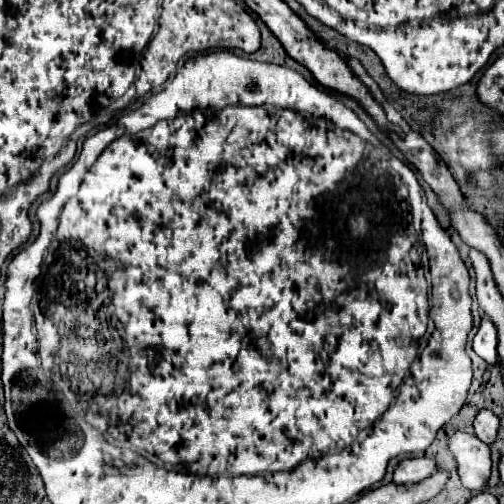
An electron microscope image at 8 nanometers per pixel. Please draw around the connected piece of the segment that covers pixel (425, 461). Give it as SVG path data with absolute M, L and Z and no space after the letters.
M405 458L395 466L393 482L395 484L417 484L429 478L437 470L431 458Z

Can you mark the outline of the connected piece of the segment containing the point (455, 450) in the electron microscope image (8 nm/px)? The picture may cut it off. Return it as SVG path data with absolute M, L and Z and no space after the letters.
M455 432L449 436L449 452L457 462L457 474L467 490L481 492L491 474L489 446L475 434Z

